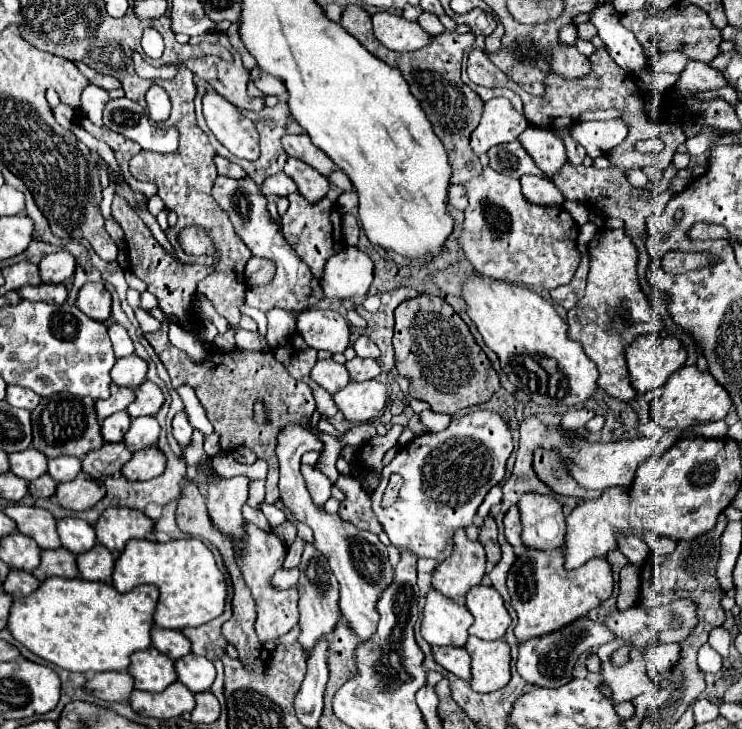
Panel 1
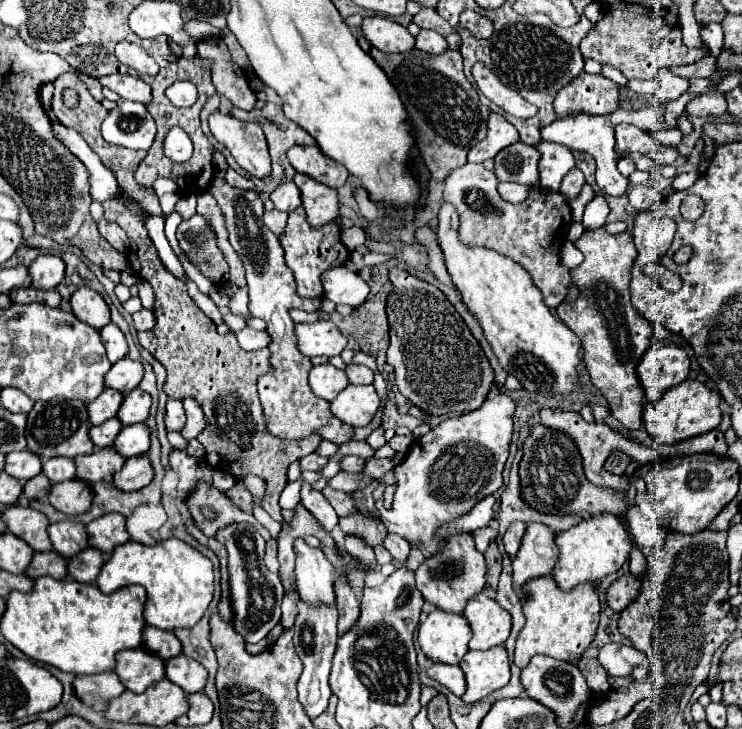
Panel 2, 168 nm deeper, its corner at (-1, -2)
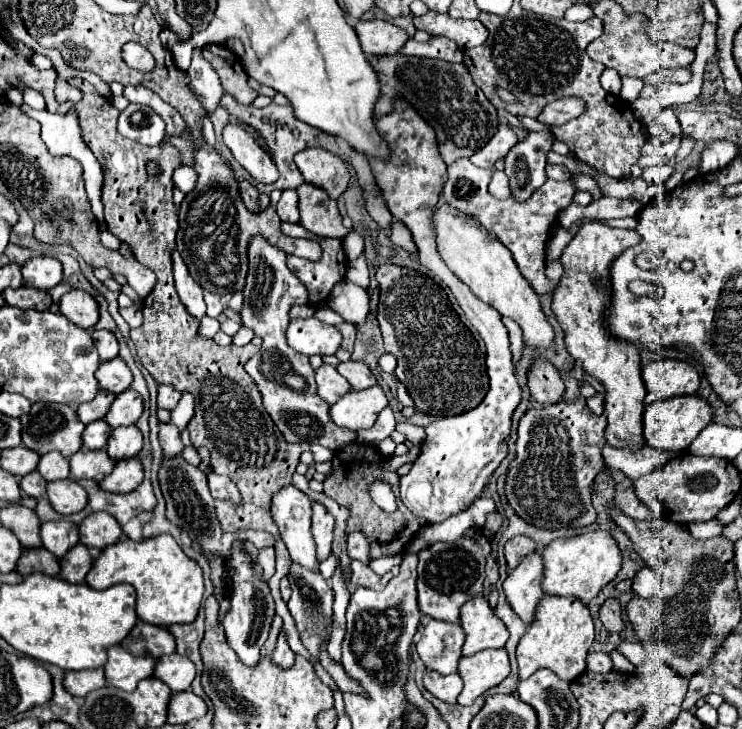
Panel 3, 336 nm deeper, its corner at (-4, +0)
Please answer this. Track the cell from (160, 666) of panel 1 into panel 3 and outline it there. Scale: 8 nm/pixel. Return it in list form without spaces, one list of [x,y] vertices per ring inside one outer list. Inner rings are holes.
[[[121,645],[107,649],[107,663],[103,667],[107,685],[119,687],[123,691],[133,691],[141,679],[151,677],[155,659],[153,657],[133,657]]]

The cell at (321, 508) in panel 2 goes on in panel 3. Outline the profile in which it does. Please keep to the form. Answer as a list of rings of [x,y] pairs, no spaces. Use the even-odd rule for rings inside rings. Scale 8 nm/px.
[[[313,503],[313,525],[311,533],[317,545],[317,561],[325,561],[331,553],[331,541],[333,541],[333,517],[325,513],[325,507],[319,503]]]

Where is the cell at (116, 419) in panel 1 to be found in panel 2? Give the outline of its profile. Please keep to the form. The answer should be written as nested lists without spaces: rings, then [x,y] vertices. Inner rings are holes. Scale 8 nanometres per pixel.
[[[112,417],[108,421],[104,421],[102,425],[96,425],[90,429],[90,439],[96,447],[110,447],[114,443],[114,439],[118,437],[118,433],[122,431],[122,423],[118,417]]]

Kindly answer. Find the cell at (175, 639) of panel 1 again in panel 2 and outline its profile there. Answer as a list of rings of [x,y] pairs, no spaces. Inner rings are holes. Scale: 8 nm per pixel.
[[[156,627],[144,629],[144,649],[162,657],[164,661],[182,655],[182,643],[176,639],[176,635],[172,631],[162,631]]]

